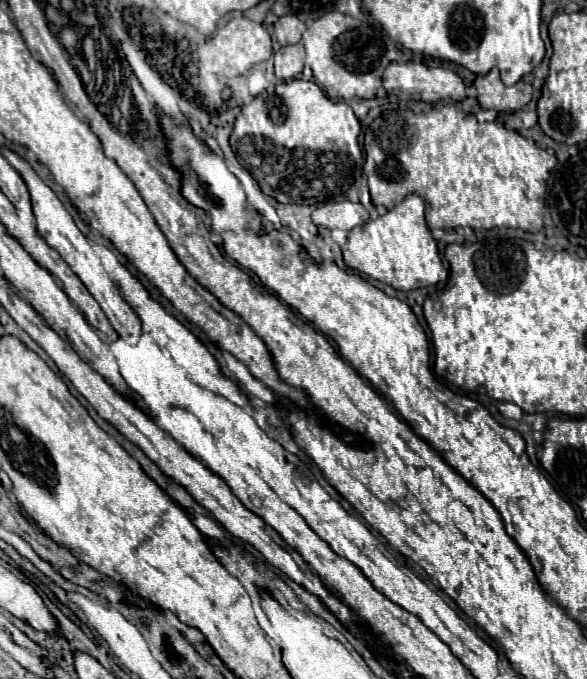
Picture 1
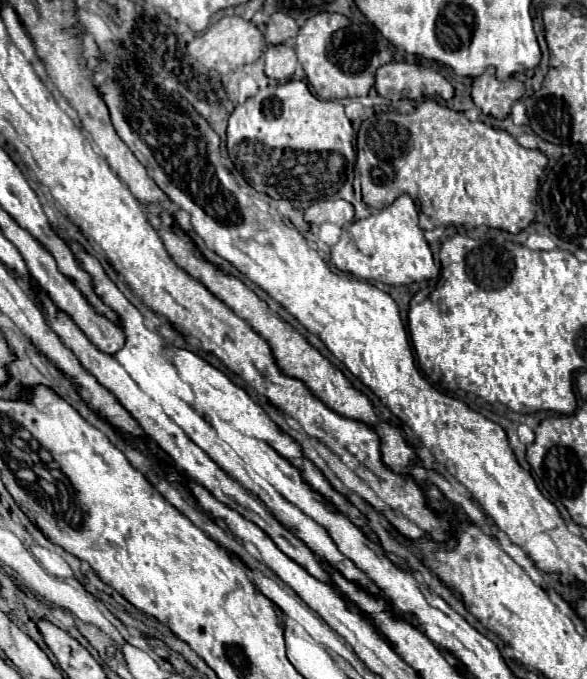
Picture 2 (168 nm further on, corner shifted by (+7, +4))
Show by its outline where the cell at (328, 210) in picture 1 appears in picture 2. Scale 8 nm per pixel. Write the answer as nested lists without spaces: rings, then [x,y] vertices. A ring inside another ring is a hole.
[[[330,198],[317,201],[305,210],[305,220],[317,226],[323,222],[347,226],[353,220],[353,206],[343,199]]]

